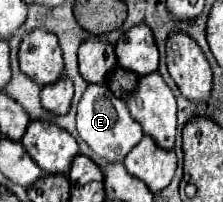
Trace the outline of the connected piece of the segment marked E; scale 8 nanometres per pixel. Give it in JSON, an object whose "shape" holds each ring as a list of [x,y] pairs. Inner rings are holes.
{"shape":[[[88,85],[80,103],[78,103],[78,135],[90,145],[94,153],[104,157],[106,161],[124,161],[126,153],[142,139],[142,129],[132,121],[128,107],[124,101],[114,97],[106,85]]]}

